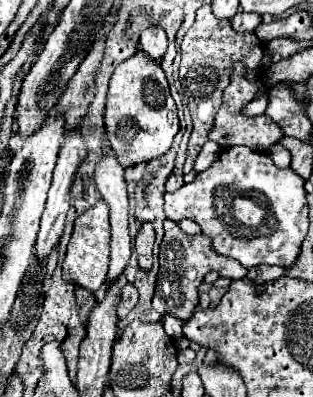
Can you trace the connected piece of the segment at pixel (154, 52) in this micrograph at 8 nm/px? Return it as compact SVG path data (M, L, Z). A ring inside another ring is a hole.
M149 27L147 31L143 31L141 41L139 41L139 49L153 61L159 61L165 55L167 49L167 35L161 27Z

